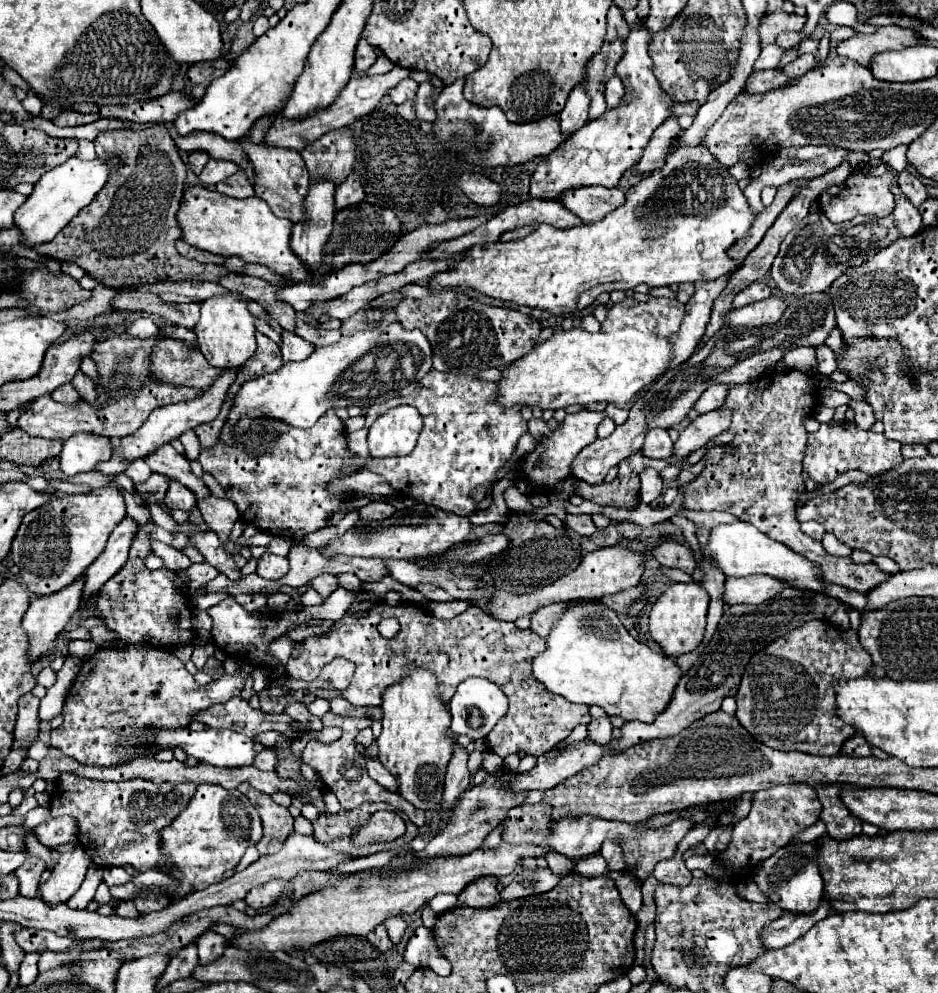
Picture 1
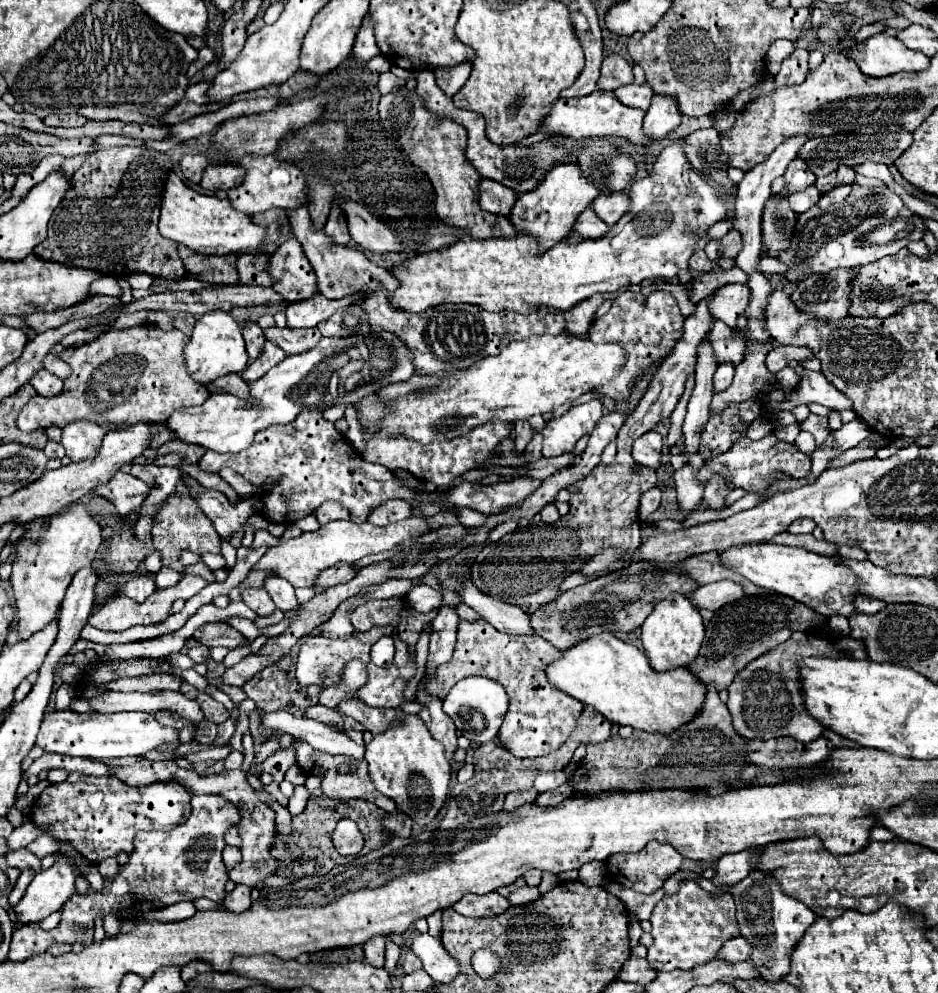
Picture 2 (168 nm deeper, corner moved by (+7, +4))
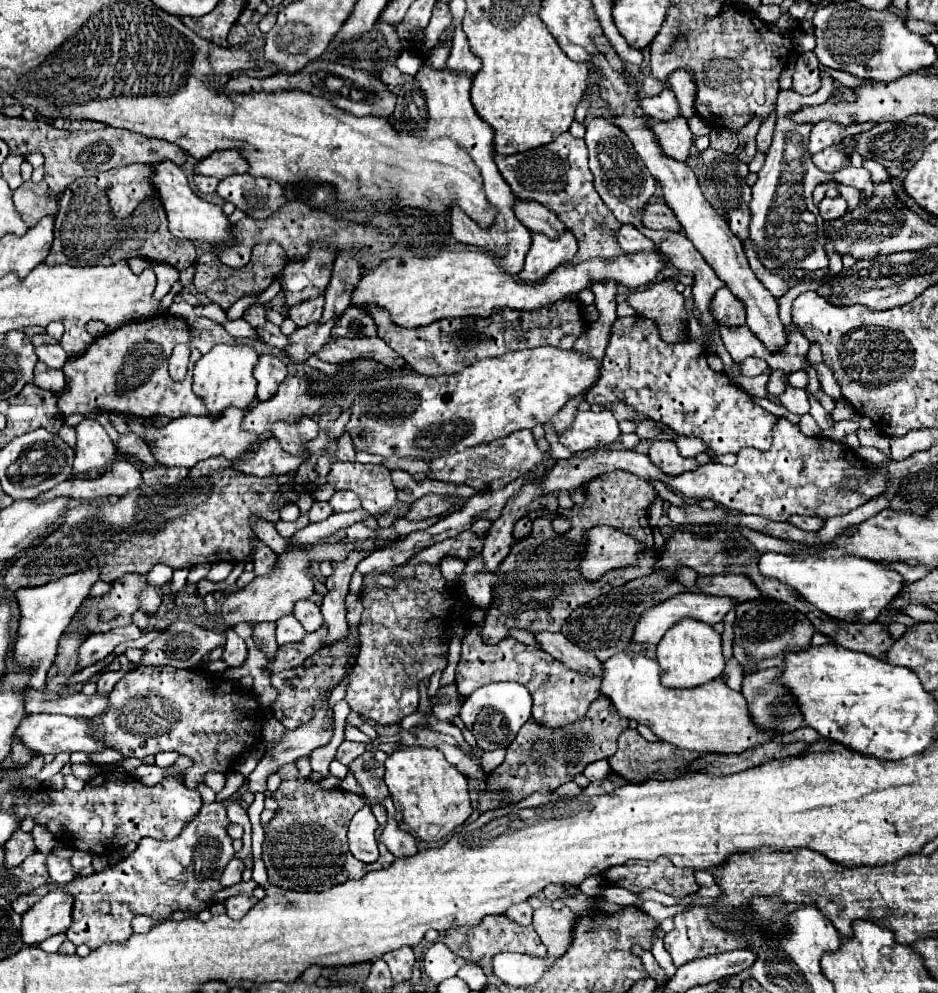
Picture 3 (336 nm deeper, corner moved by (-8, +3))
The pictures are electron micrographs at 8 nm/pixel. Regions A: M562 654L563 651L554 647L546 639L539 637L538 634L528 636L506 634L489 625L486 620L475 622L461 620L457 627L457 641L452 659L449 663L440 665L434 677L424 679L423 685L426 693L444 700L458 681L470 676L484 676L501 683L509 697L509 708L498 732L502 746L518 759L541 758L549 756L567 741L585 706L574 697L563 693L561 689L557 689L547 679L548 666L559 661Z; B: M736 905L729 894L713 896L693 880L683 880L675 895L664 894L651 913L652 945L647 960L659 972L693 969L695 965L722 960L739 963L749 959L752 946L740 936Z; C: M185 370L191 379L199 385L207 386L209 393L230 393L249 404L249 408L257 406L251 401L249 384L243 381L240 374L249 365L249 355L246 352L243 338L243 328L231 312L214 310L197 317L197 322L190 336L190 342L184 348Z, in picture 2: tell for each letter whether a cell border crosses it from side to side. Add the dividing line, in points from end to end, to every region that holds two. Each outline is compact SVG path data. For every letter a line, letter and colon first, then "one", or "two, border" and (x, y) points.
A: one
B: two, border (739, 936), (733, 936), (728, 939), (717, 951), (716, 959)
C: two, border (239, 374), (229, 373), (216, 378), (206, 385)

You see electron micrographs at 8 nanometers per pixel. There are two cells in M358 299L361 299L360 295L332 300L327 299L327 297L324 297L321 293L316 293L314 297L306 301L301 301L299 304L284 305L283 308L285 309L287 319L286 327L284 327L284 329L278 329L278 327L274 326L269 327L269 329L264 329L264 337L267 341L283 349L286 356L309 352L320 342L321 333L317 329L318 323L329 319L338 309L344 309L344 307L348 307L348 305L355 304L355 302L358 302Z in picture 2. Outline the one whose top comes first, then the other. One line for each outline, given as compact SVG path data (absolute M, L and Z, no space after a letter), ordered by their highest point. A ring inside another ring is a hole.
M321 293L299 304L284 305L287 325L290 329L309 329L318 326L321 321L329 319L338 309L344 309L348 305L355 304L361 299L360 295L342 299L327 299Z
M269 327L264 329L264 337L272 344L283 349L286 356L306 353L314 349L320 342L321 333L317 327L309 329L290 329L289 327Z

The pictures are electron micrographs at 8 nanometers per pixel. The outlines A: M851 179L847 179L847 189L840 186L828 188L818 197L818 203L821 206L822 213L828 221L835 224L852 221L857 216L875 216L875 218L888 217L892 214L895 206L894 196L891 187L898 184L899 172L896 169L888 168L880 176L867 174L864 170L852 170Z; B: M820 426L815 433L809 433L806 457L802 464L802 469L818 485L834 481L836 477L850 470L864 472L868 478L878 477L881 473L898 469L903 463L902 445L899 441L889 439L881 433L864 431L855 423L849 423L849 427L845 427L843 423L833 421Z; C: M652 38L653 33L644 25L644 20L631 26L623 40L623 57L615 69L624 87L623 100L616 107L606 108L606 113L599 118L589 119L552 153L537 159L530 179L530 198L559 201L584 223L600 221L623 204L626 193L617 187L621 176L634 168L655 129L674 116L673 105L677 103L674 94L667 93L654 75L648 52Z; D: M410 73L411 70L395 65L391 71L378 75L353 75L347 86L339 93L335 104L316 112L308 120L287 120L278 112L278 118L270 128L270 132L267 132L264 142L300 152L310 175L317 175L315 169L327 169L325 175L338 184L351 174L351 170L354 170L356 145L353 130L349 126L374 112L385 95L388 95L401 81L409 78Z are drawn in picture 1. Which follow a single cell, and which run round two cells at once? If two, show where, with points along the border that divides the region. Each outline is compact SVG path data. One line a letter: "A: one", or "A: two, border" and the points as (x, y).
A: one
B: one
C: two, border (616, 187), (602, 186), (600, 184), (575, 186), (567, 188), (556, 200)
D: two, border (348, 127), (333, 128), (299, 151)

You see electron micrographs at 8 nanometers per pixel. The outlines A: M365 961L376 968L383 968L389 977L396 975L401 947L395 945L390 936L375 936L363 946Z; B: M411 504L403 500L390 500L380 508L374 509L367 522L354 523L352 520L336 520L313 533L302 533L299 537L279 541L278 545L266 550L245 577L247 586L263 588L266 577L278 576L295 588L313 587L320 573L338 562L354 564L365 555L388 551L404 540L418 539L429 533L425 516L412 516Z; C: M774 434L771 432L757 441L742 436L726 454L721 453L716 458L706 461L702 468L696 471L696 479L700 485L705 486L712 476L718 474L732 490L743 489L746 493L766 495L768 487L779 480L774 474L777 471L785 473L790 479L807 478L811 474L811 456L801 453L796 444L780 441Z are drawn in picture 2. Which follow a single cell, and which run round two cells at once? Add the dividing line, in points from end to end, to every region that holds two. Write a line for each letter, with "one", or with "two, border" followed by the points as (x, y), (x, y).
A: two, border (385, 936), (384, 952), (383, 967)
B: two, border (411, 516), (384, 525), (367, 522)
C: one

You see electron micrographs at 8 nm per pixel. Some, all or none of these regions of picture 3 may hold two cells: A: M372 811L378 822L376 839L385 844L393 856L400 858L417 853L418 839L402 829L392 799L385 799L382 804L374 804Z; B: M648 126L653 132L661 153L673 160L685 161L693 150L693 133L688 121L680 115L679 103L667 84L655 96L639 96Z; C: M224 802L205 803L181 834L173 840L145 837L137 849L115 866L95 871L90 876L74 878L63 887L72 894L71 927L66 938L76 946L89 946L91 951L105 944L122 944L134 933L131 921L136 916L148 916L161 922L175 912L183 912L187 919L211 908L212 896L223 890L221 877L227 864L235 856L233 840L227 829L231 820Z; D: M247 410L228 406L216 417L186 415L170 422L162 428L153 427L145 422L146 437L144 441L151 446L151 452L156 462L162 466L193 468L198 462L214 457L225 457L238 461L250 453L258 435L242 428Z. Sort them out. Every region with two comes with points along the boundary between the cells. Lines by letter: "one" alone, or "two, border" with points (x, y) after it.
A: two, border (382, 804), (387, 819), (379, 834), (379, 839)
B: two, border (679, 115), (669, 120), (656, 120), (653, 117), (647, 116)
C: one
D: one

